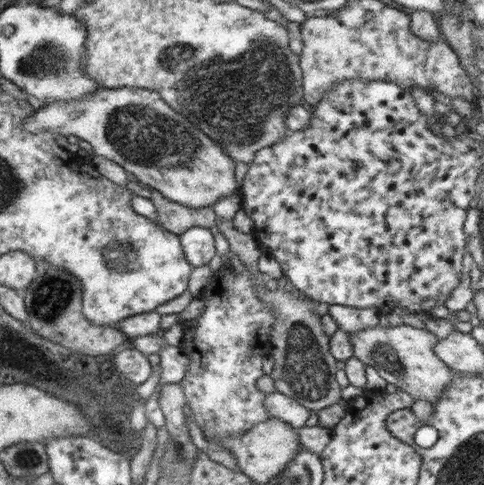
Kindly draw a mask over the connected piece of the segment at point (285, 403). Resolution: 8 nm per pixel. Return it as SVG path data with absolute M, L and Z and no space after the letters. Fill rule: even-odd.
M277 391L267 393L267 399L262 402L269 417L279 418L296 430L303 426L309 415L309 409L299 405L294 399L286 397Z

